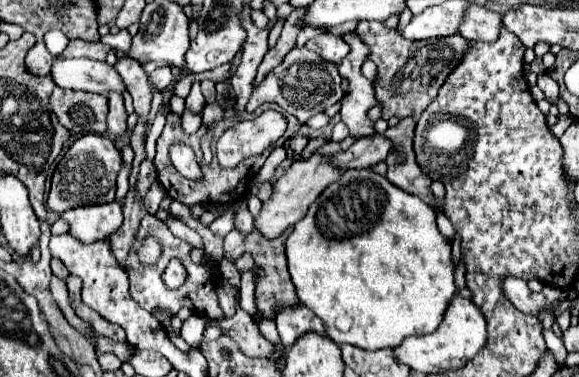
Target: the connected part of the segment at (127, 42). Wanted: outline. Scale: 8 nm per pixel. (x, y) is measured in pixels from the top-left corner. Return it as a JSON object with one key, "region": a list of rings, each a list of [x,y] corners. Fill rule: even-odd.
{"region":[[[121,29],[117,34],[101,36],[100,42],[127,53],[132,44],[132,36],[129,34],[127,29]]]}

